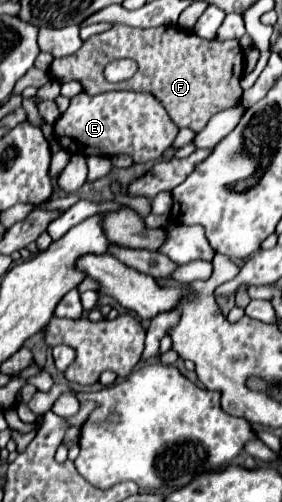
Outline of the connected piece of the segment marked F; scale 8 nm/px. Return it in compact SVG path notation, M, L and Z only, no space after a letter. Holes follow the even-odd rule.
M113 24L107 32L95 34L83 42L83 46L65 58L53 60L53 78L63 84L69 80L79 80L83 90L89 94L101 94L109 90L135 90L153 94L169 118L179 128L191 128L201 132L213 114L233 108L241 96L241 76L243 76L243 48L239 40L203 40L193 32L183 32L175 26L159 28L131 28L123 24ZM119 58L131 58L139 64L133 78L121 84L111 84L103 76L103 68Z

